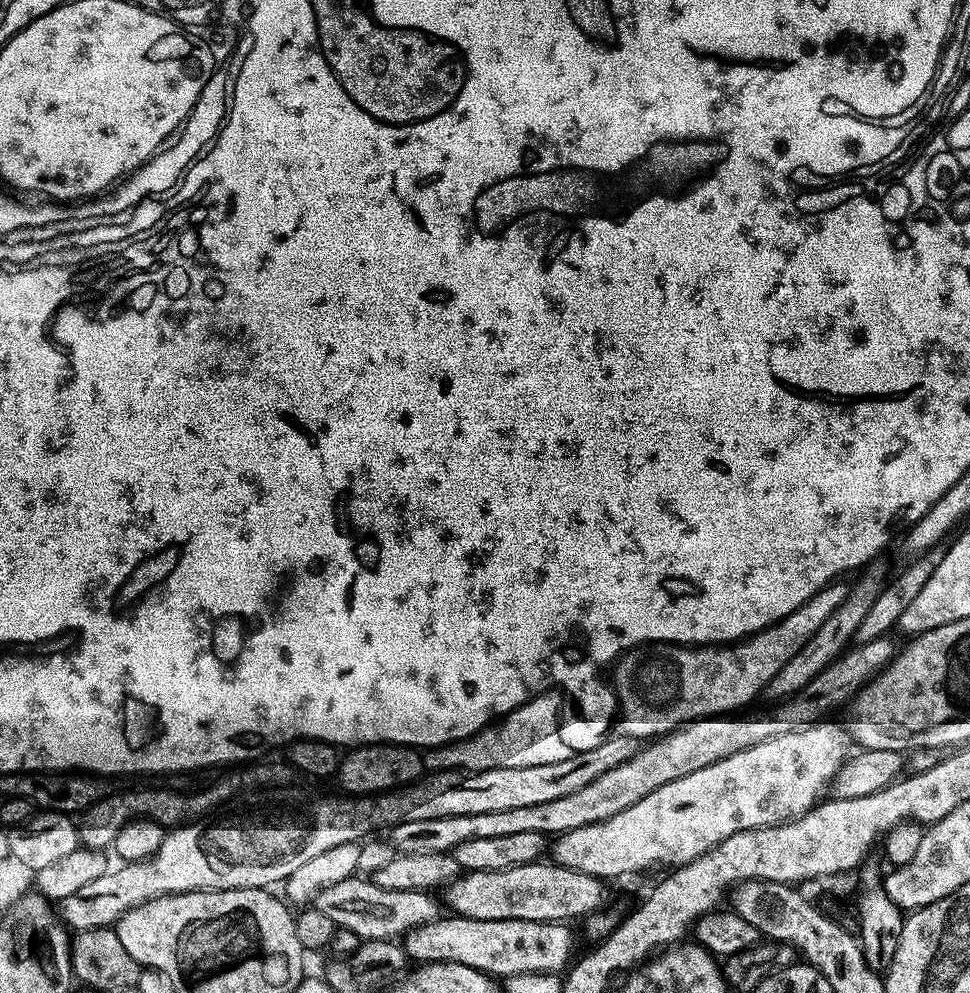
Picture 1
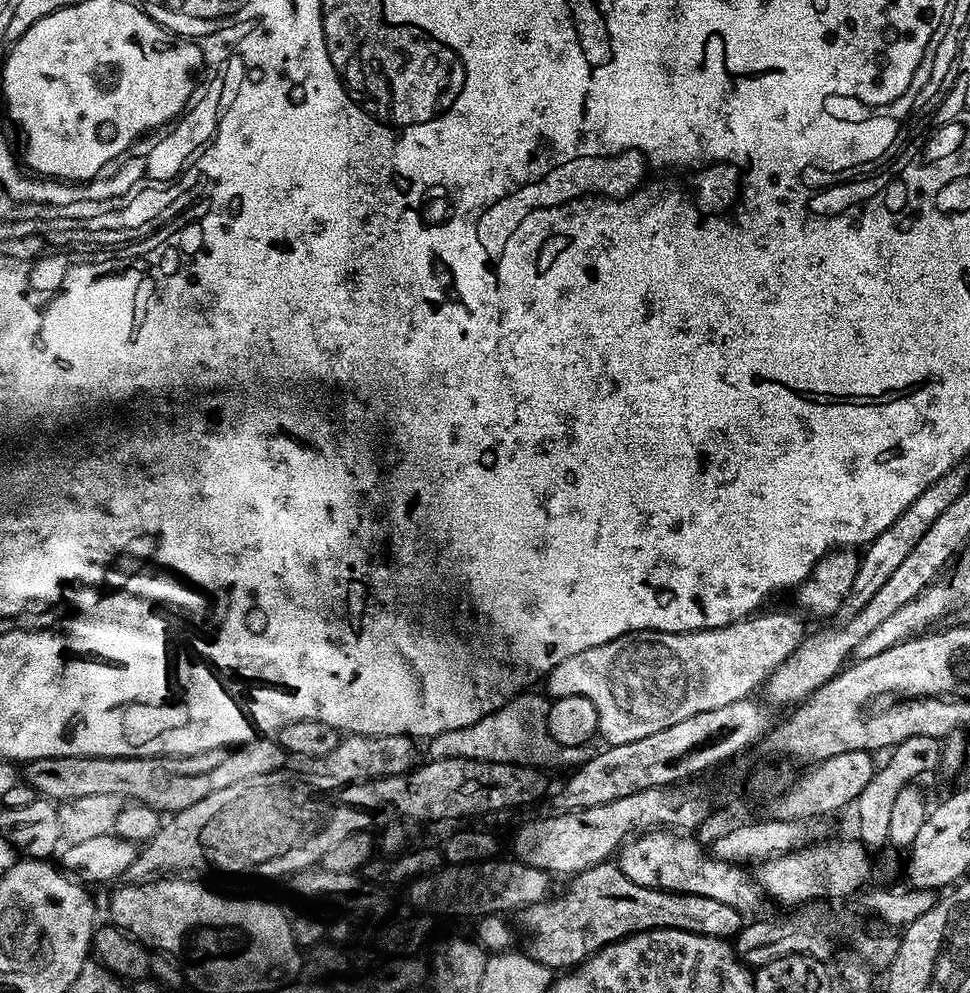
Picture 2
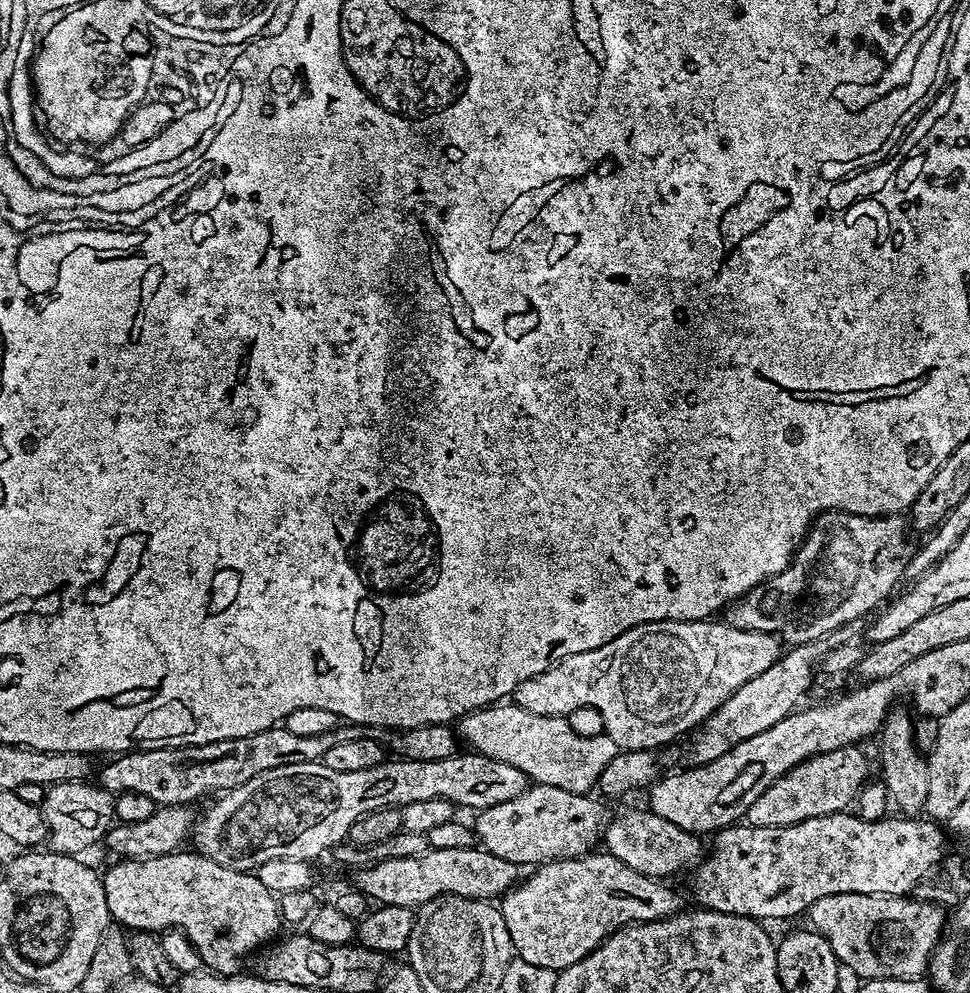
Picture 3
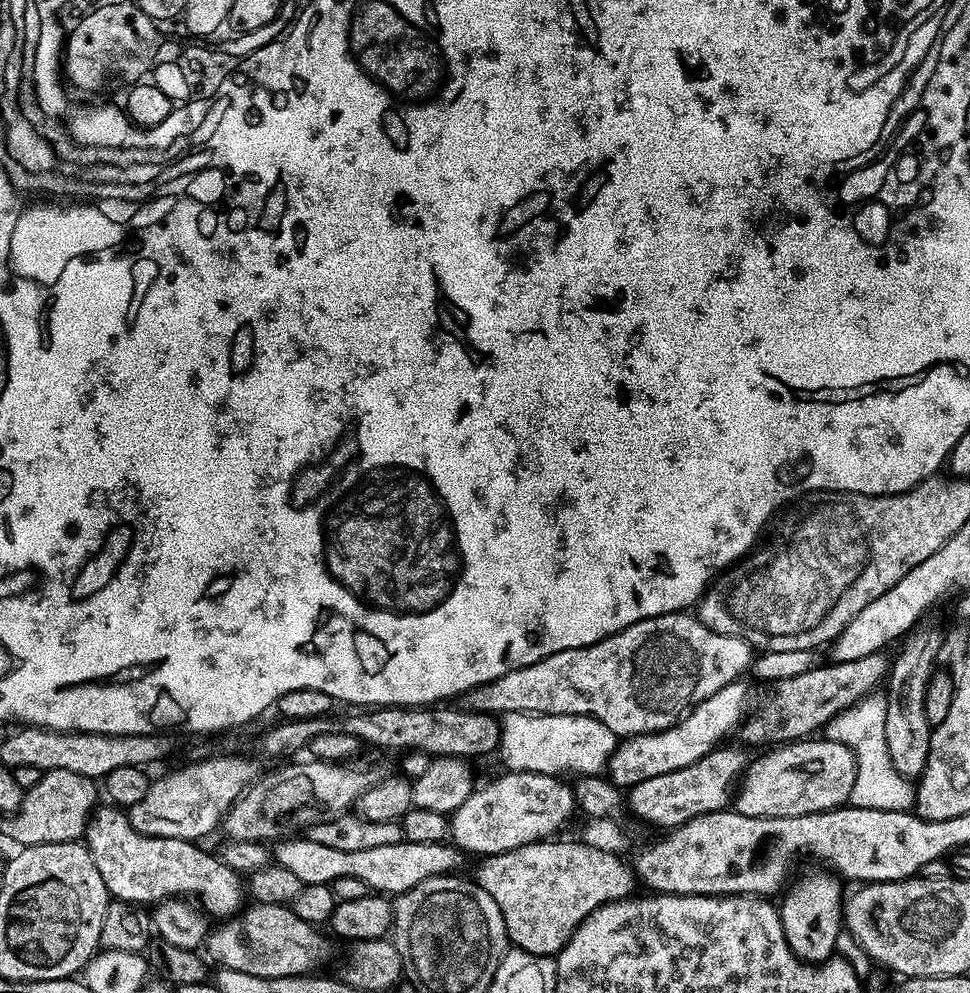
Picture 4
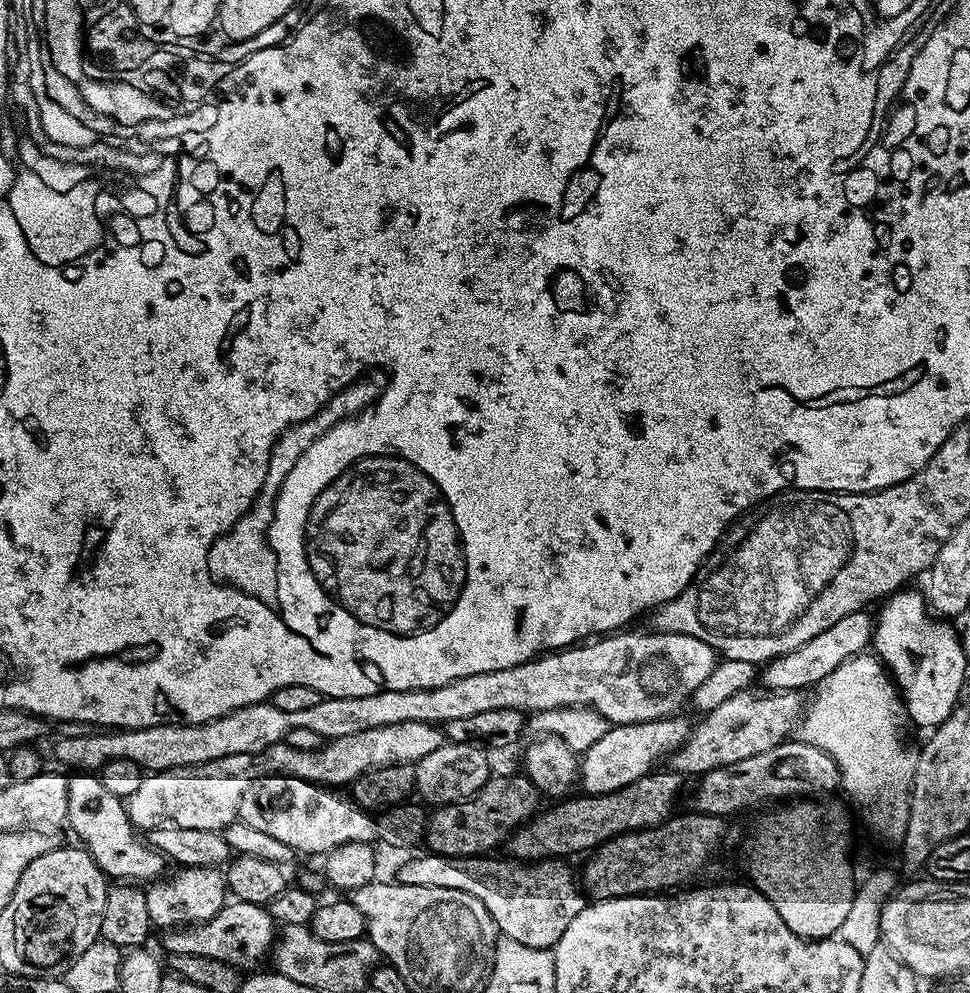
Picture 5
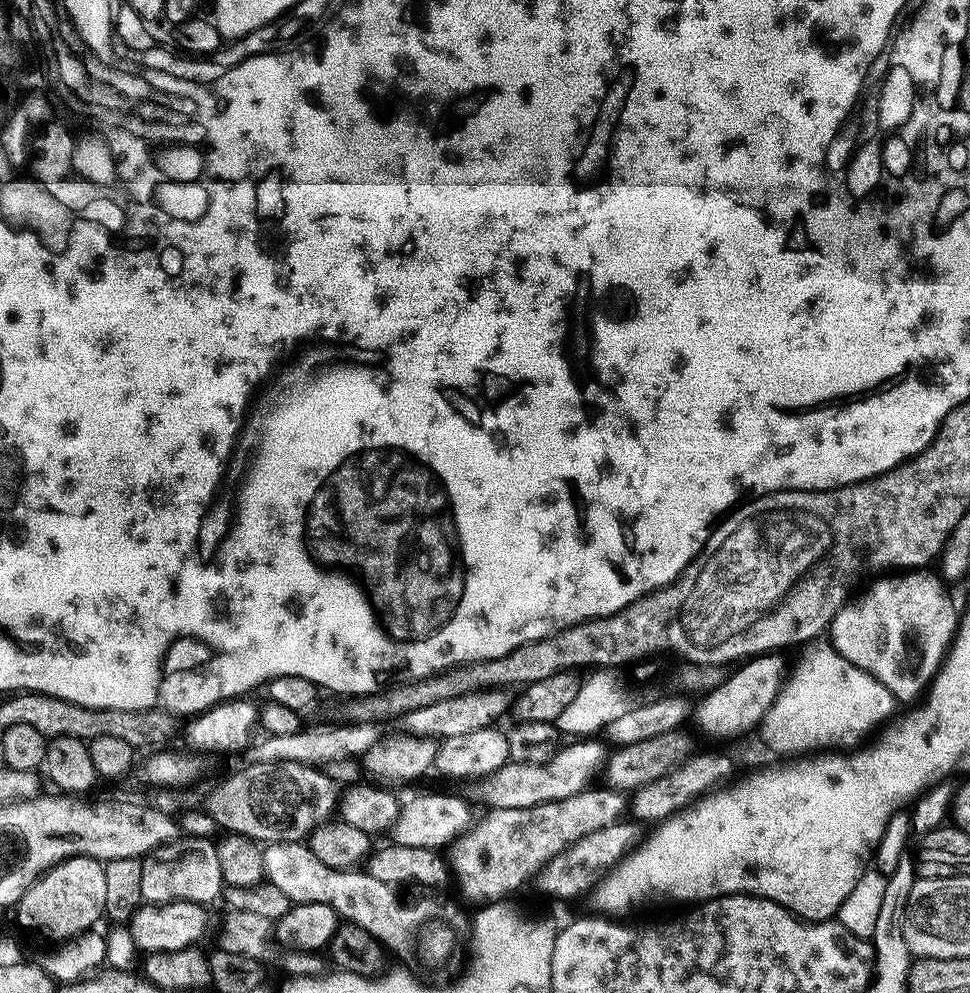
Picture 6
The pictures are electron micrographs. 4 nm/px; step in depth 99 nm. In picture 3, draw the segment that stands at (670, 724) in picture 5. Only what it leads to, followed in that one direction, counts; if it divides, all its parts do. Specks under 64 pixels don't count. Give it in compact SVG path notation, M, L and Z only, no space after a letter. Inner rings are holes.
M846 624L805 644L789 647L779 660L770 666L770 670L762 670L758 678L750 678L744 686L738 686L730 698L726 698L714 711L705 717L702 724L691 733L692 745L688 748L689 765L714 762L714 758L722 758L733 744L746 742L746 738L754 738L754 734L762 734L762 730L770 730L774 722L782 722L791 712L797 711L800 699L808 692L812 684L812 663L817 663L831 648L836 648L843 640L851 640L854 636L853 625Z

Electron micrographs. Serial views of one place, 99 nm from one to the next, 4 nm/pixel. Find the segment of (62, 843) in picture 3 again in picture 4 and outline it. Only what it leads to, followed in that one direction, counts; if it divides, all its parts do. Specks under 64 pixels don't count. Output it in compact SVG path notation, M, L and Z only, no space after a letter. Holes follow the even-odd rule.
M65 768L45 771L39 782L23 793L18 811L7 817L9 838L16 846L25 848L79 841L98 804L98 788L92 784L95 783L89 777L79 776Z

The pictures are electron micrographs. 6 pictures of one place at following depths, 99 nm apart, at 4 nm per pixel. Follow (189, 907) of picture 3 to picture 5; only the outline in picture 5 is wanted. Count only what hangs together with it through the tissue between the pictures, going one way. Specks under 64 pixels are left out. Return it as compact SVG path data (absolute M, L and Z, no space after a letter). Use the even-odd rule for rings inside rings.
M84 770L78 775L68 776L68 818L67 827L72 827L72 832L77 836L79 843L83 845L89 855L95 860L97 866L108 878L119 878L124 882L152 882L165 871L165 857L157 852L155 847L143 844L134 831L133 824L128 817L128 809L121 797L115 796L110 790L106 790L103 779L91 771Z

